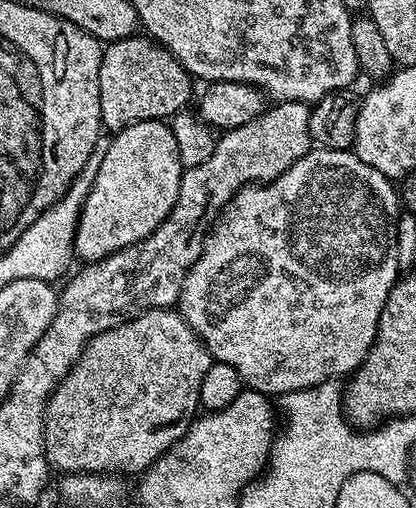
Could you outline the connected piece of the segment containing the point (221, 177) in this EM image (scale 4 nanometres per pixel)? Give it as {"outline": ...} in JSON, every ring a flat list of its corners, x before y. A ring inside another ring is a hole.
{"outline":[[281,102,269,105,262,112,262,116,254,116,250,124,242,124,233,130,223,131,217,137,214,153,202,164,187,167,181,173,178,200,170,216,166,216,166,220,158,224,153,234,146,236,141,242,135,242,132,246,108,254,100,262,81,265,81,270,76,275,73,273,63,283,65,286,64,290,62,288,59,291,57,314,53,316,53,322,46,328,45,334,32,350,32,370,48,374,48,382,52,382,52,378,61,382,72,371,73,364,80,359,82,352,88,347,88,341,94,336,114,328,120,322,129,322,147,310,175,307,179,303,180,293,190,268,196,263,198,256,202,256,208,235,211,234,213,226,233,196,244,186,272,181,282,172,286,172,286,168,302,160,302,156,306,156,313,146,310,136,310,106,307,102]]}

